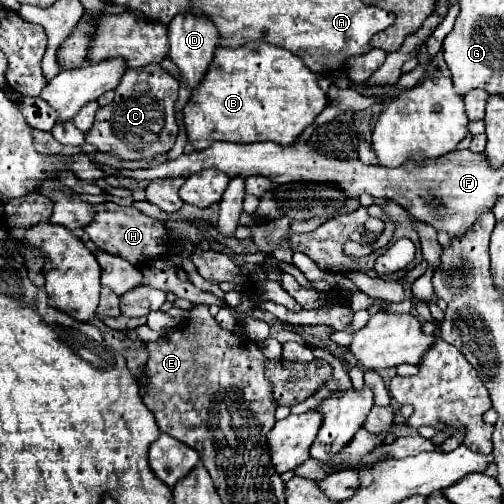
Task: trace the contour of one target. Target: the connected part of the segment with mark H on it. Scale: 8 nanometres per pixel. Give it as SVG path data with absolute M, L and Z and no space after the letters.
M98 203L94 219L84 227L88 239L102 251L120 255L132 265L138 265L140 259L156 259L168 253L170 249L170 235L166 231L166 225L158 219L152 219L138 211L136 207L122 207L116 203Z

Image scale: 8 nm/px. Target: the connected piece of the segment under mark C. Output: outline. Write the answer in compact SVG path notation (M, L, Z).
M150 63L138 69L128 69L122 83L116 87L114 101L96 111L92 129L86 133L86 143L94 145L96 151L100 153L110 153L124 161L154 159L158 153L168 153L174 147L176 137L178 137L178 125L174 117L176 99L178 99L178 81L168 71L164 71L158 63Z

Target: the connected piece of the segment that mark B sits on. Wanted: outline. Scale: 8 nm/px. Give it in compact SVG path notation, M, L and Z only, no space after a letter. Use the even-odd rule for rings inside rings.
M248 43L238 49L218 47L204 79L192 89L192 95L184 107L184 123L188 141L196 151L202 151L212 145L212 141L230 141L230 143L258 143L274 141L280 145L292 145L298 135L314 123L320 111L328 105L326 93L318 87L316 73L312 73L296 55L282 47L270 43Z

